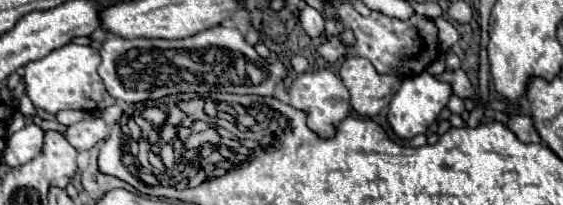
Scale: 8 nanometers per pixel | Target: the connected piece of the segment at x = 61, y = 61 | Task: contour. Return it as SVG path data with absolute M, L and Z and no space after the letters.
M69 43L61 49L51 51L47 57L31 61L25 65L25 89L31 97L33 105L55 115L61 109L75 109L75 111L101 111L111 105L115 105L115 99L107 95L105 83L97 73L97 67L101 63L99 51L95 45L75 45Z

